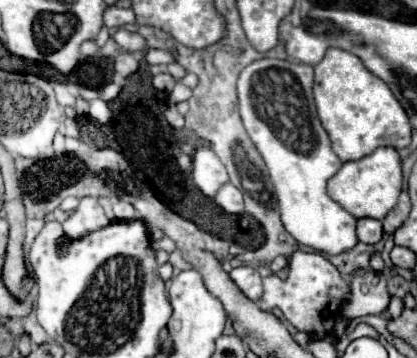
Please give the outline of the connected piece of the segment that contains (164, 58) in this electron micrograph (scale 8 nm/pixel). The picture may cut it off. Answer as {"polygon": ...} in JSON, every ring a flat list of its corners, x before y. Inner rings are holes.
{"polygon":[[147,50,143,54,143,58,147,64,169,64,169,62,173,62,173,56,165,50]]}

